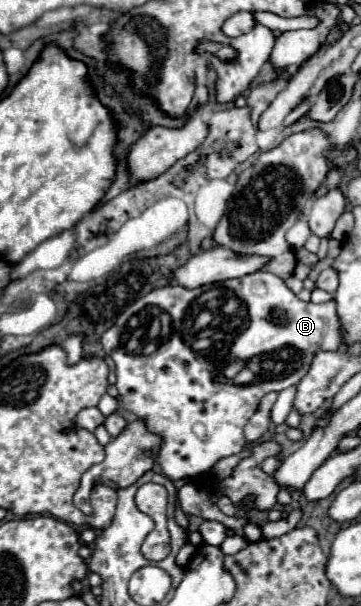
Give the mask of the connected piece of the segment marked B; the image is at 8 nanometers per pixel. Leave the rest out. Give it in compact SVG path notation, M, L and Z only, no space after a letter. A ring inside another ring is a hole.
M251 273L239 279L227 279L223 283L211 283L199 289L185 289L177 285L161 287L127 307L113 327L101 337L103 349L115 363L116 383L120 401L139 419L147 421L147 427L165 439L159 451L159 467L169 479L197 477L213 469L213 465L229 455L235 455L247 443L243 427L257 411L259 401L271 391L283 391L289 385L297 385L305 371L309 371L311 359L317 351L335 351L341 345L341 323L337 317L335 301L315 305L301 301L283 279L273 273ZM203 311L217 311L215 319L207 327L197 327L197 317ZM217 349L225 349L225 359L249 361L263 355L261 377L273 377L259 383L235 385L231 381L217 381Z

